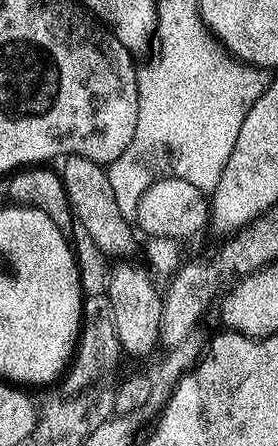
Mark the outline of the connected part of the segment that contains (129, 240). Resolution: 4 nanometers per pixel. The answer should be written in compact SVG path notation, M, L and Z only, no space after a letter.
M66 156L60 164L59 175L67 190L74 221L87 229L87 234L95 238L95 246L99 246L99 250L104 252L106 257L128 257L125 255L133 248L135 228L115 203L115 194L111 191L108 171L91 158L82 156Z

